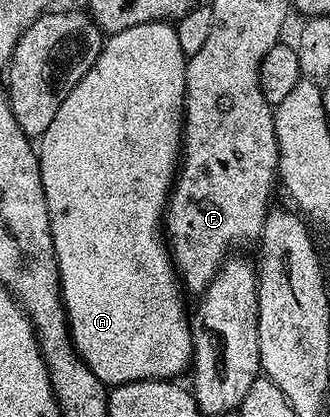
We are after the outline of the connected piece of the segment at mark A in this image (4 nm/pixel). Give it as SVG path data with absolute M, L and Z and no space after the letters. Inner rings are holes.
M167 20L137 24L133 28L125 28L121 32L110 35L110 37L104 41L103 51L97 56L93 68L89 68L89 72L85 72L85 76L81 76L77 88L73 88L73 92L69 92L69 96L65 96L61 108L57 108L57 116L53 116L53 124L49 124L49 128L45 128L45 132L37 142L41 184L45 188L45 200L49 208L49 224L51 225L53 246L55 248L55 255L57 256L57 264L59 265L59 291L63 294L63 306L67 310L67 322L71 325L71 341L75 343L75 351L83 358L83 362L86 363L89 369L91 369L104 384L111 388L124 386L133 380L150 380L153 378L161 378L164 380L178 379L180 377L178 374L181 373L186 366L188 369L188 367L192 365L195 356L193 322L192 319L191 322L187 319L187 310L183 307L182 300L179 299L182 294L185 294L185 290L181 285L181 279L176 271L173 255L169 249L169 242L163 239L163 213L167 210L167 197L171 194L171 185L174 187L177 182L177 167L181 162L181 151L183 148L183 111L187 97L187 59L188 55L181 52L181 43L177 40L177 32L175 31L174 25Z

